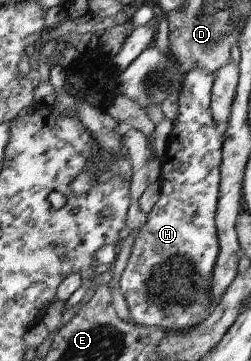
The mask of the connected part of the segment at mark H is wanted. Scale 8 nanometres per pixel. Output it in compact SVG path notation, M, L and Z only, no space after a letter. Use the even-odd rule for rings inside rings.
M203 68L191 69L183 79L178 97L178 115L168 137L166 154L160 158L160 197L148 212L146 223L139 228L121 275L121 293L132 319L138 324L185 330L205 320L214 307L211 303L211 279L219 257L216 203L219 203L218 183L222 183L220 159L223 159L222 139L211 112L214 81L215 76Z

